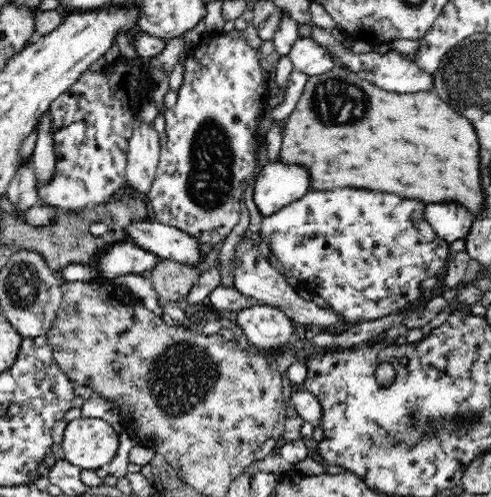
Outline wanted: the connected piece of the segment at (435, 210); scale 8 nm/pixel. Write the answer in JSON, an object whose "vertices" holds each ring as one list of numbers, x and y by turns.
{"vertices":[[432,203,425,206,425,219,436,236,452,243,465,238,474,222,471,212,461,204]]}

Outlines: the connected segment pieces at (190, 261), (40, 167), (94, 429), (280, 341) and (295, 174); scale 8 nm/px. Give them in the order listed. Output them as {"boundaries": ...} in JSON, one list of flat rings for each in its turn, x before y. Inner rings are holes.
{"boundaries":[[[151,219,130,222,124,231,132,244,145,248,161,259,186,264,192,268,205,262,205,256,200,252,202,243,182,229]],[[50,111,41,116,38,127,38,140,32,158,34,177,42,185,50,183,56,174,57,157,54,145,53,121]],[[81,416,68,422,61,446,70,464,95,471,116,456,120,433,105,420]],[[263,303,239,311,236,324,253,348,270,354,282,352,294,334,294,320,279,308]],[[280,161,264,166,255,182,254,203,263,217,301,200,312,189,308,168]]]}

